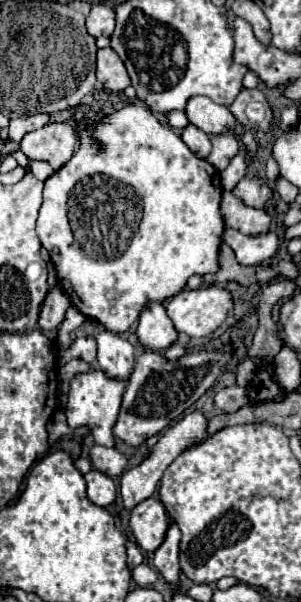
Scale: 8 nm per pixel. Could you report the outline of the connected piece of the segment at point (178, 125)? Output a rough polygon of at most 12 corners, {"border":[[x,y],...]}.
{"border":[[182,111],[164,113],[168,125],[182,129],[188,119]]}

